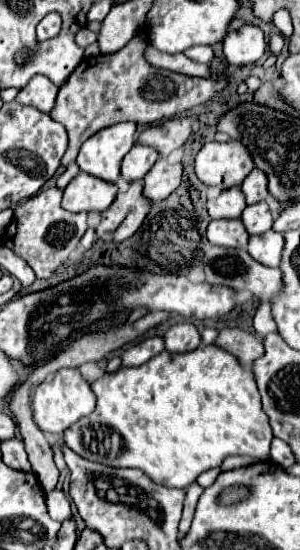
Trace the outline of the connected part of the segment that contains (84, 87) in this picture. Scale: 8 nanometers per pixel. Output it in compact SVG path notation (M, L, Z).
M138 33L118 53L86 57L74 69L70 79L60 87L50 117L66 127L70 139L68 151L62 157L62 167L68 167L72 161L76 161L82 143L104 127L110 127L120 121L150 125L162 119L170 119L178 113L184 113L192 107L210 101L214 93L224 89L226 81L222 75L218 75L218 67L214 67L214 77L210 79L198 79L198 77L178 75L166 69L156 69L148 65L148 61L144 59L142 55L144 45L146 45L146 35Z

